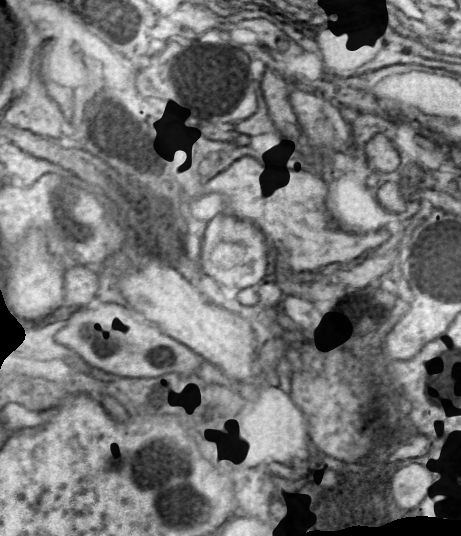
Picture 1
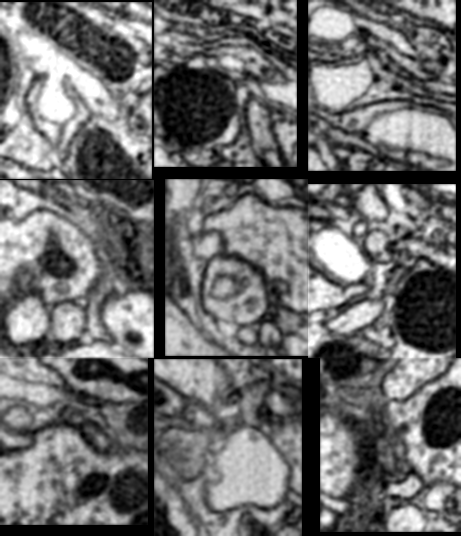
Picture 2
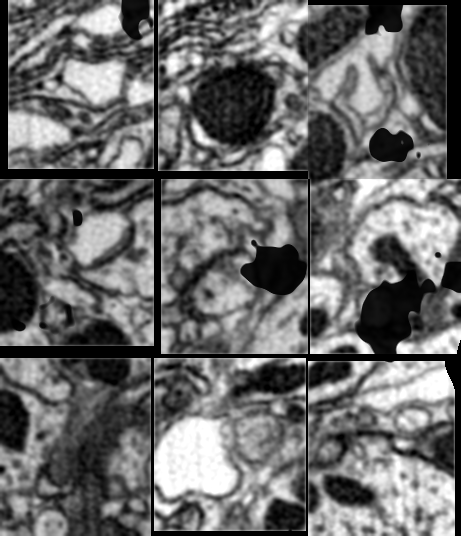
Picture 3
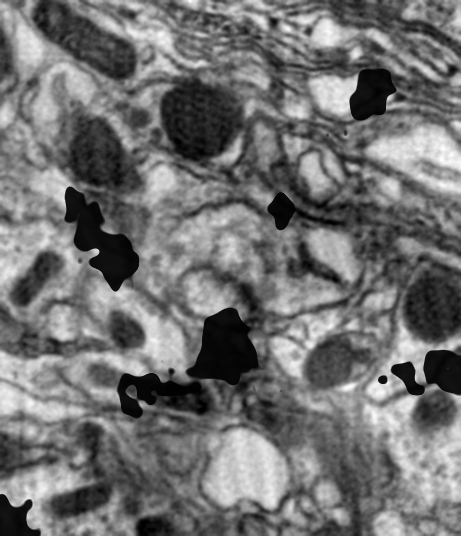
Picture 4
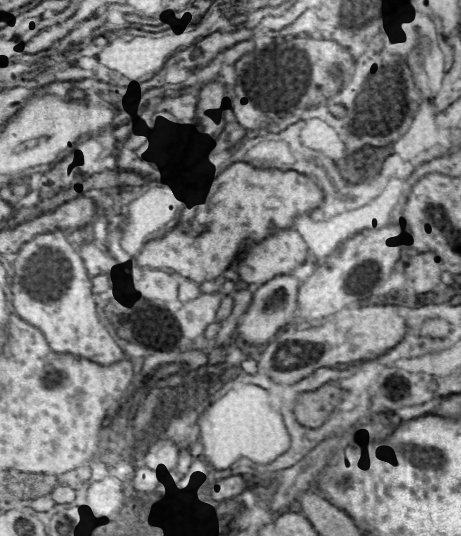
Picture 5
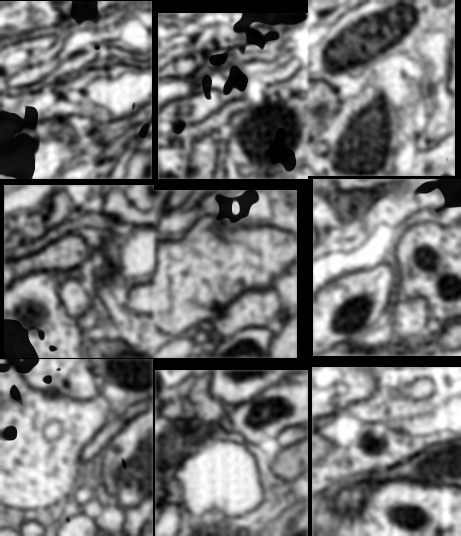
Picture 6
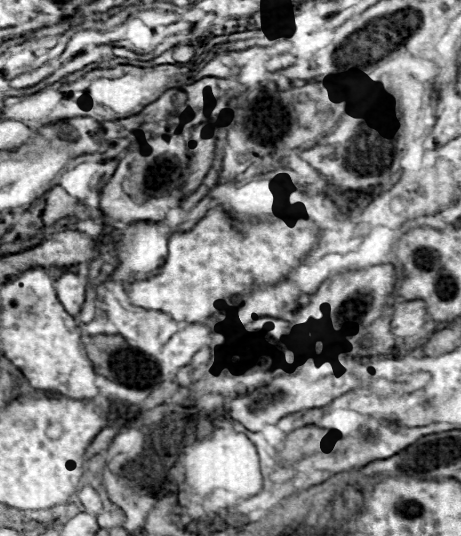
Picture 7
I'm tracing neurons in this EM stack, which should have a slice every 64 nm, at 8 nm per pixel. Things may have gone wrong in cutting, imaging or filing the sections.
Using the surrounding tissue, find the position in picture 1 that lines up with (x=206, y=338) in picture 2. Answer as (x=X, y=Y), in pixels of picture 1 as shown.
(x=206, y=302)

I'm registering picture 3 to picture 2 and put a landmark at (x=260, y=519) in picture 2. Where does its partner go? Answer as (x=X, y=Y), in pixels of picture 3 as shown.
(x=177, y=507)

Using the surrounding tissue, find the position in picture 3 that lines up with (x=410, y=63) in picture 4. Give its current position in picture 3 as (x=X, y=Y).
(x=28, y=52)

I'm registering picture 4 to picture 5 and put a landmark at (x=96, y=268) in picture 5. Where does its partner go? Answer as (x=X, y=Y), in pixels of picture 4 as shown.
(x=385, y=303)

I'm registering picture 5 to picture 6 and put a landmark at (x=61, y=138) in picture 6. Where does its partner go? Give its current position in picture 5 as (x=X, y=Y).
(x=78, y=104)

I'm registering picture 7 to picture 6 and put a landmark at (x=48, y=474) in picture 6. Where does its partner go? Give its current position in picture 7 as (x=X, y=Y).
(x=49, y=473)

